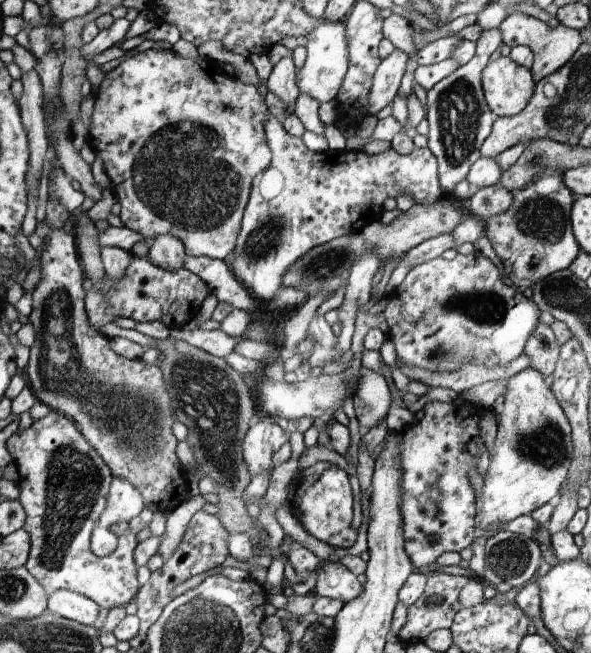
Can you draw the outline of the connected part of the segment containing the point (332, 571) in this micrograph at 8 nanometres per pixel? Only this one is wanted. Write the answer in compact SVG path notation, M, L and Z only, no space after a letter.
M327 558L319 560L317 567L317 583L314 588L318 597L332 598L332 600L342 600L350 602L362 592L362 584L355 574L352 574L342 562Z

